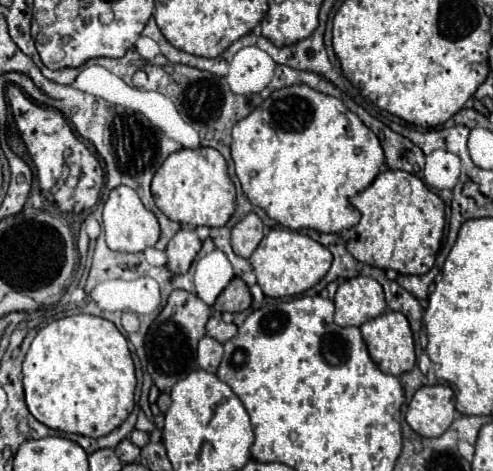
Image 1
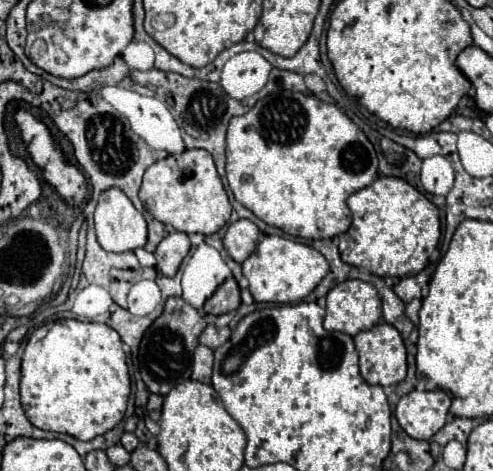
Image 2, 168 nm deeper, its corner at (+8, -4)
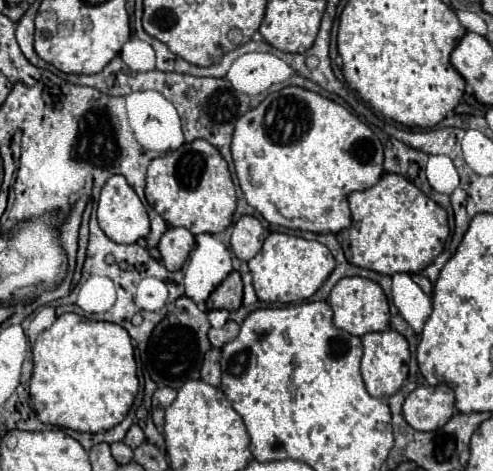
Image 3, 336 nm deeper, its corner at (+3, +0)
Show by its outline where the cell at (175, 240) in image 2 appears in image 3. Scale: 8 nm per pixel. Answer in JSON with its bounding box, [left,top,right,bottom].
[157,227,195,271]

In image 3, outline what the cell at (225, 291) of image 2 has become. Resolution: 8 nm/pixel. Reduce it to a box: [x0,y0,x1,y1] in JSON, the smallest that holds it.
[207,271,243,311]

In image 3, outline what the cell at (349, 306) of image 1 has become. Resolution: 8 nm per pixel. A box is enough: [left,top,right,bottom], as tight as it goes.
[327,277,389,337]

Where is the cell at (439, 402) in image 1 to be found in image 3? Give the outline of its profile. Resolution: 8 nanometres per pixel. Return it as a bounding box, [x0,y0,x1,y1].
[403,385,455,431]

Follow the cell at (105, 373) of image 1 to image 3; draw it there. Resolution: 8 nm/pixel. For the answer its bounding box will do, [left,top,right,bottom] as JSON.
[31,313,139,433]

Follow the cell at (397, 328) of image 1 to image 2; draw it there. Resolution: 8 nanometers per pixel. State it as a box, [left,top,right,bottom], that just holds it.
[354,321,406,385]

